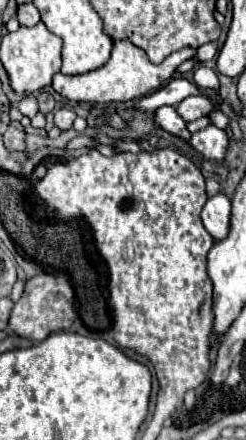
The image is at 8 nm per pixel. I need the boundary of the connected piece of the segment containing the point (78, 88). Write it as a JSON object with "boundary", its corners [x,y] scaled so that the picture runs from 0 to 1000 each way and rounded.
{"boundary":[[[480,91],[463,95],[455,109],[455,127],[447,136],[350,168],[317,168],[317,173],[260,173],[260,168],[228,168],[211,177],[211,200],[276,223],[276,227],[309,227],[309,232],[382,232],[382,236],[439,236],[439,232],[520,232],[520,227],[553,227],[577,223],[626,205],[642,205],[659,191],[675,191],[699,168],[715,164],[715,155],[764,136],[797,127],[797,109],[740,109],[707,123],[691,123],[667,141],[650,141],[642,150],[618,145],[593,127],[593,118],[561,105],[545,105],[528,91]]]}

